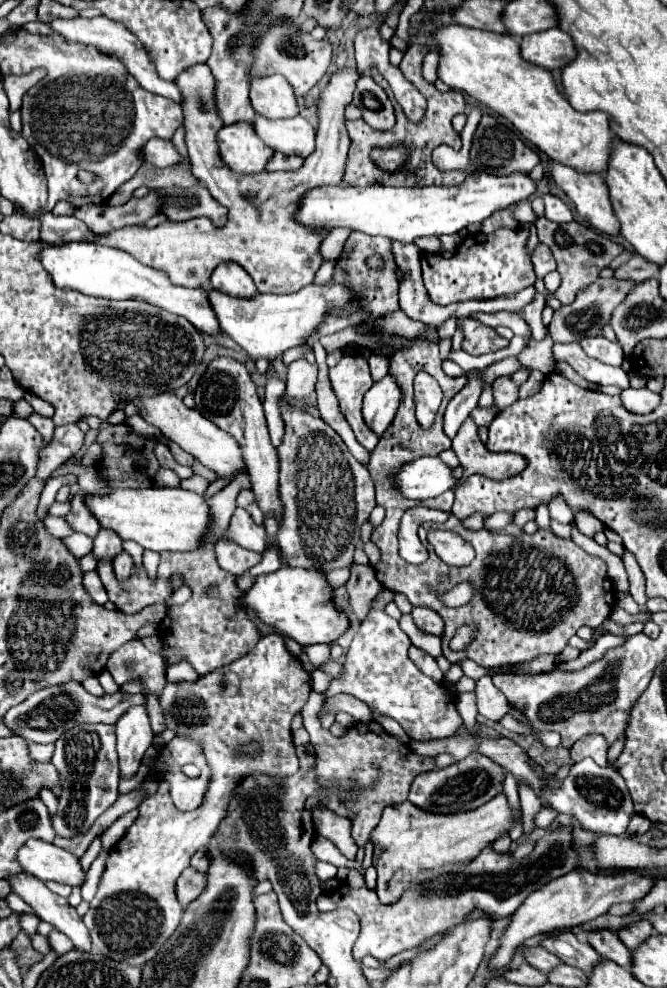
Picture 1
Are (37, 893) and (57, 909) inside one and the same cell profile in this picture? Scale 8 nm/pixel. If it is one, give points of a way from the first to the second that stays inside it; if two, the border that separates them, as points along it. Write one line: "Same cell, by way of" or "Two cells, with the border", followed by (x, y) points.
Same cell, by way of (47, 903)

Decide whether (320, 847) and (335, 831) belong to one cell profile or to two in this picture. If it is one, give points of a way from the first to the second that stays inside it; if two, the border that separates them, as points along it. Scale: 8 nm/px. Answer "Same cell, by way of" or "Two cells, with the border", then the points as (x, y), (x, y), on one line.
Two cells, with the border (317, 834), (330, 839), (342, 853)

